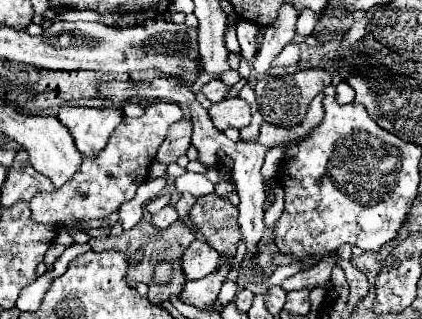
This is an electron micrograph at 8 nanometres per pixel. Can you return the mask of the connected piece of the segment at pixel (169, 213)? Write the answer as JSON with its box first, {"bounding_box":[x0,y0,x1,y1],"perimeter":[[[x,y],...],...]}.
{"bounding_box":[151,205,177,229],"perimeter":[[[165,205],[161,211],[157,211],[153,217],[151,217],[151,223],[155,225],[155,227],[159,227],[159,229],[165,229],[165,227],[169,227],[171,223],[175,223],[177,221],[177,211],[171,207],[171,205]]]}

